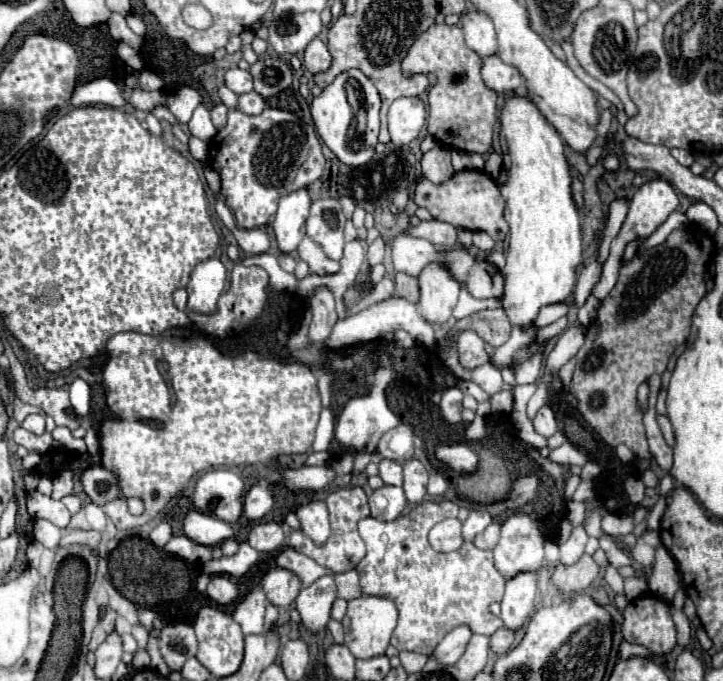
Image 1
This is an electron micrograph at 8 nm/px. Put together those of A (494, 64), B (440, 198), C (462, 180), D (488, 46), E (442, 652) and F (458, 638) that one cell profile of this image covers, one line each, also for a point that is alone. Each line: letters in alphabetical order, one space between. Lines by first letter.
A
B C
D
E F

